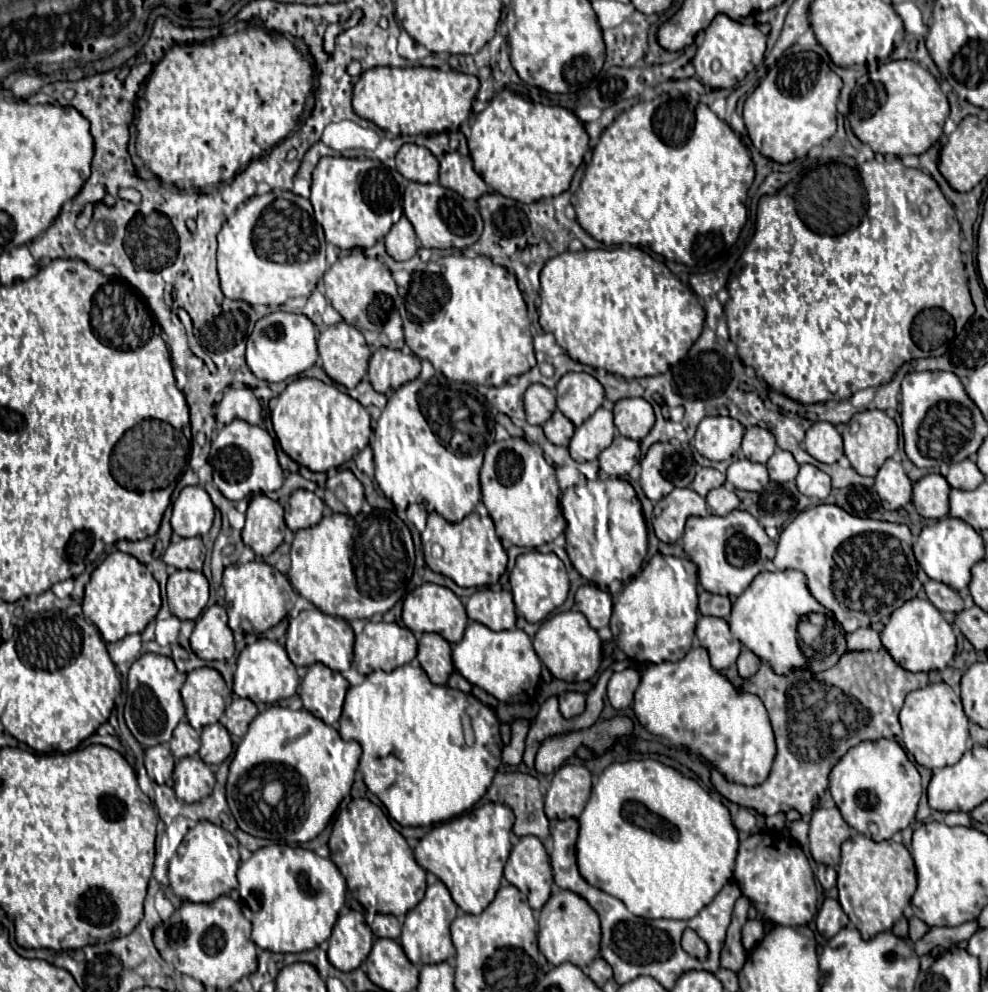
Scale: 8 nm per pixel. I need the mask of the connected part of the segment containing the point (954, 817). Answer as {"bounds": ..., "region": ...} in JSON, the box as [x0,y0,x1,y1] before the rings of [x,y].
{"bounds":[943,813,971,827],"region":[[[945,813],[945,819],[943,819],[947,825],[967,825],[971,827],[971,821],[969,821],[969,815],[967,813]]]}

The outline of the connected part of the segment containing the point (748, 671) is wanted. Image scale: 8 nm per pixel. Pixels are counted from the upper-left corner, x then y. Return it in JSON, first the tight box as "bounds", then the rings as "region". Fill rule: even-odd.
{"bounds":[737,647,761,677],"region":[[[743,647],[743,649],[741,649],[741,655],[739,655],[739,659],[737,659],[739,675],[741,675],[741,677],[751,677],[751,675],[757,673],[759,665],[761,665],[761,659],[759,659],[753,651],[749,651],[749,649]]]}

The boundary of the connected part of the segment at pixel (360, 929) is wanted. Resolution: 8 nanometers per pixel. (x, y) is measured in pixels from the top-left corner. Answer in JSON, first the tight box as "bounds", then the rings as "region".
{"bounds":[327,911,373,971],"region":[[[349,911],[341,915],[333,927],[327,957],[339,971],[353,971],[367,959],[371,945],[373,933],[363,913]]]}

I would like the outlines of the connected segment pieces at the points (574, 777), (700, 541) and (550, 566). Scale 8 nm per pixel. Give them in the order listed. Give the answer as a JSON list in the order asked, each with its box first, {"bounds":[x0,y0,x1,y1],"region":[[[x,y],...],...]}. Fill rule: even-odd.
[{"bounds":[545,765,591,819],"region":[[[563,765],[557,769],[545,795],[545,815],[549,819],[579,817],[591,793],[591,773],[583,765]]]},{"bounds":[683,511,775,597],"region":[[[731,511],[729,515],[717,517],[717,515],[707,515],[707,517],[689,517],[685,525],[685,535],[683,535],[683,549],[685,555],[697,565],[699,569],[699,583],[703,585],[705,591],[717,593],[717,595],[727,595],[727,597],[737,597],[741,595],[747,585],[753,581],[757,573],[763,571],[763,555],[775,555],[775,543],[767,537],[765,529],[751,517],[747,511]],[[737,533],[743,533],[747,539],[751,539],[757,547],[757,559],[755,561],[745,561],[735,555],[733,551],[733,537]]]},{"bounds":[509,551,569,623],"region":[[[529,551],[529,553],[519,555],[509,581],[511,581],[511,589],[515,597],[515,607],[523,613],[523,617],[529,623],[543,621],[551,611],[563,605],[569,593],[569,577],[567,577],[565,565],[555,553]]]}]

